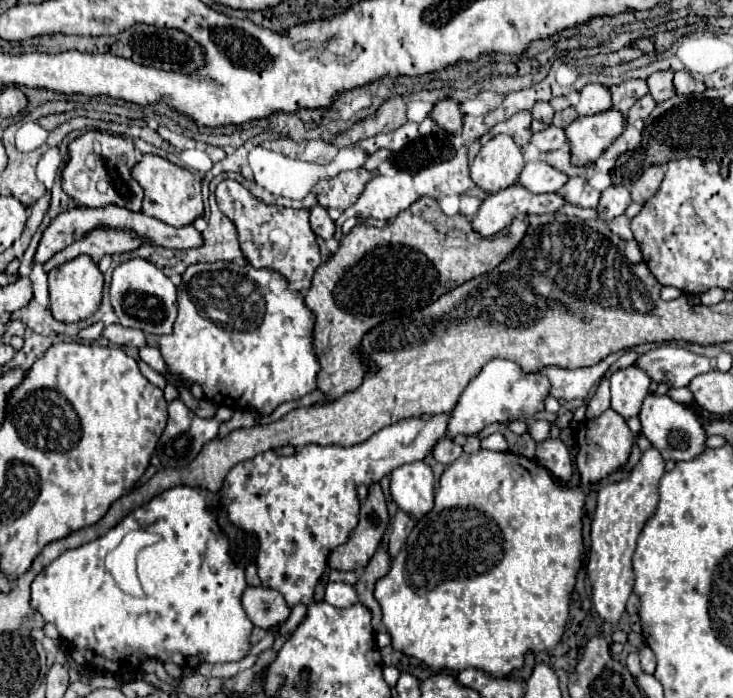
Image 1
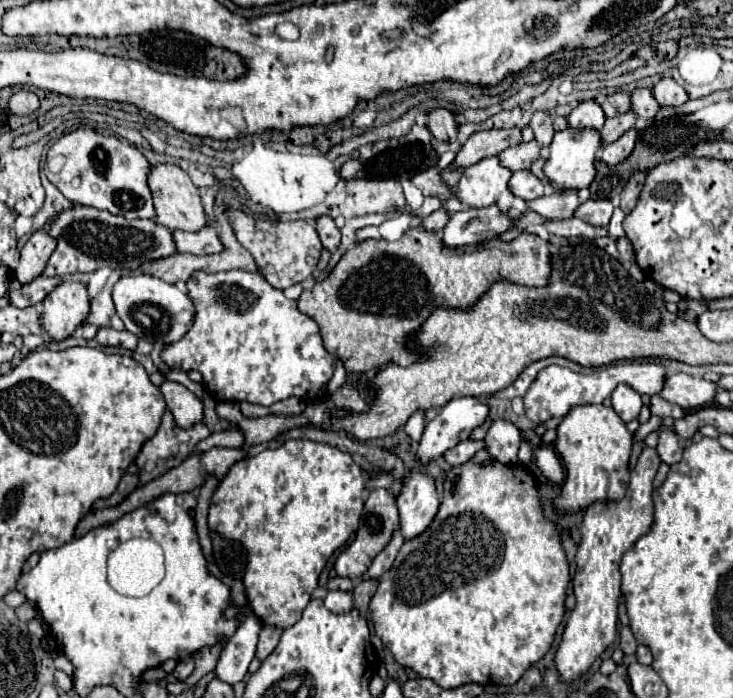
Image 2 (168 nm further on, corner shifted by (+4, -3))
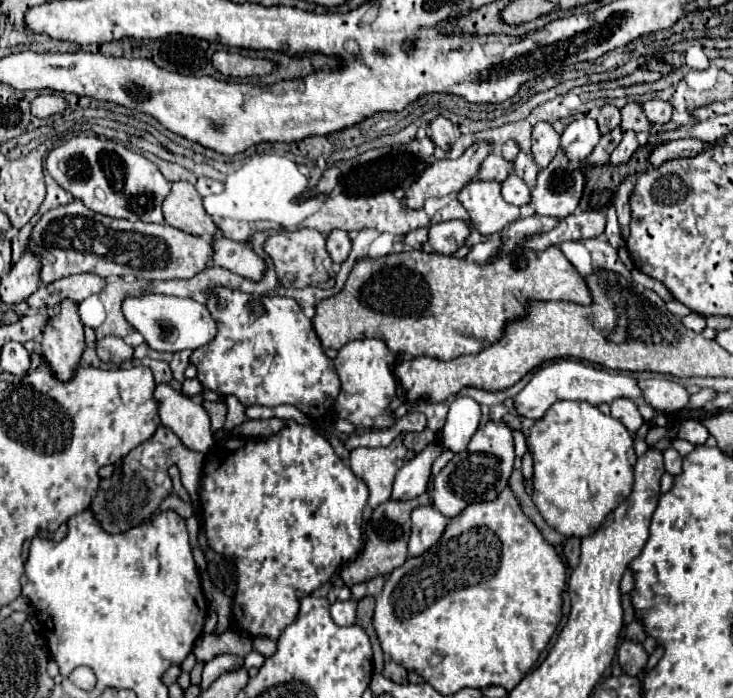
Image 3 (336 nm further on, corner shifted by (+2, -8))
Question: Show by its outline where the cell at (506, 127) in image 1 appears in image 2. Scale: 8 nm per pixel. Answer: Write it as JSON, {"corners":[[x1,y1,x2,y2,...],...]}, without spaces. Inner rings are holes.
{"corners":[[517,127,479,131,467,139,467,143,455,155,451,165,455,169,465,169,469,165,479,163,479,159,485,159,487,155,499,155,503,149,519,143,521,143,521,131]]}

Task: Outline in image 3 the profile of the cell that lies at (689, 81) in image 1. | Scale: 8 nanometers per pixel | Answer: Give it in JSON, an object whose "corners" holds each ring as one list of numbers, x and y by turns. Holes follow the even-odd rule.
{"corners":[[653,98,653,100,643,102,643,112,651,122,669,122,673,114,673,106,667,100]]}

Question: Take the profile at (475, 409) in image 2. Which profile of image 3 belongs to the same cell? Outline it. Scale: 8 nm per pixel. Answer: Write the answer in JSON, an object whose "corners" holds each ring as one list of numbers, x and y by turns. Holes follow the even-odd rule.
{"corners":[[441,436,427,444,419,454,415,454,413,460,409,460,395,476,393,482,393,494,391,498,395,500,411,500,421,496,427,490,427,482,431,476,431,466,437,460,437,456,441,452,445,452,445,444,441,440]]}

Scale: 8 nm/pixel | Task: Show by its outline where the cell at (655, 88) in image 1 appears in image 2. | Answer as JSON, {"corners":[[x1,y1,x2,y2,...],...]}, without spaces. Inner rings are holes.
{"corners":[[635,89,631,93,631,111,639,119,653,119,655,117,655,113,659,111,659,105,653,99,651,89]]}

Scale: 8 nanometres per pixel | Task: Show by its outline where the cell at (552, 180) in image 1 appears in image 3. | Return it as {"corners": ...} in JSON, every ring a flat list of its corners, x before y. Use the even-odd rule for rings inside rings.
{"corners":[[511,174,503,182,501,194,505,196,505,200,509,204,515,204,515,206,527,206,527,204,531,204,531,188,521,178,517,178,515,174]]}

